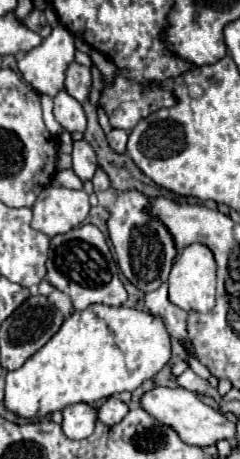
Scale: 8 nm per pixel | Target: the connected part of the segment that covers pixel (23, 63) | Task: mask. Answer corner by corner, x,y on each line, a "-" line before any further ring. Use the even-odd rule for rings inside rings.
58,24
40,46
18,60
18,68
36,92
56,96
64,88
66,68
74,62
74,52
74,36

